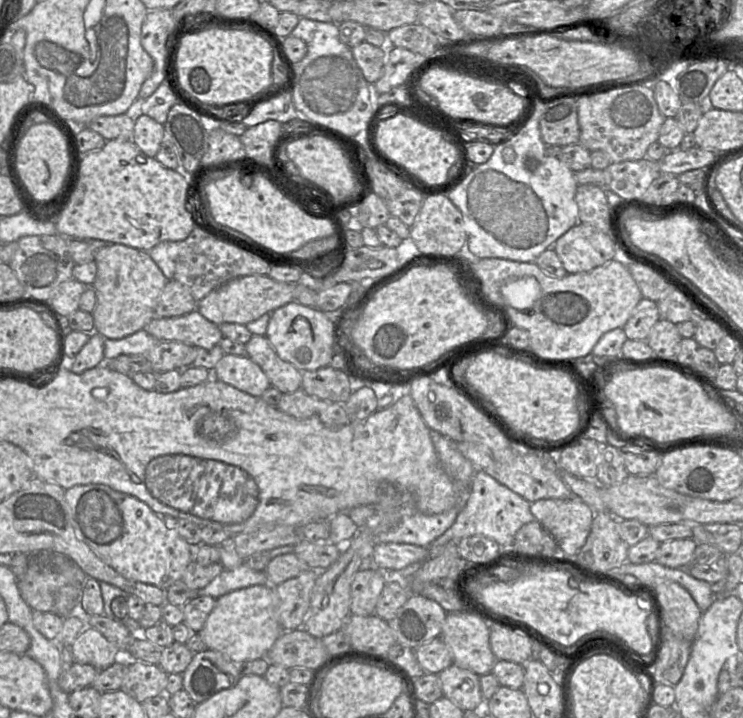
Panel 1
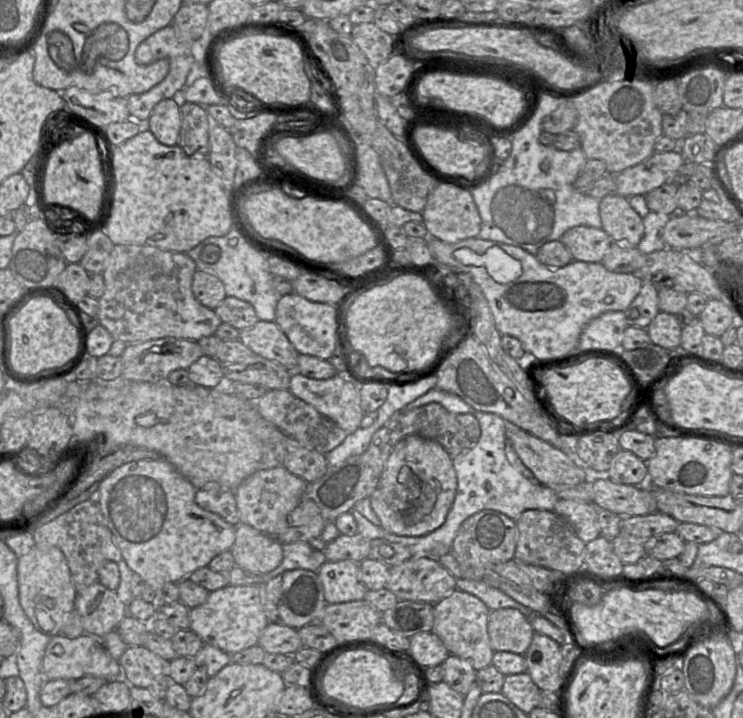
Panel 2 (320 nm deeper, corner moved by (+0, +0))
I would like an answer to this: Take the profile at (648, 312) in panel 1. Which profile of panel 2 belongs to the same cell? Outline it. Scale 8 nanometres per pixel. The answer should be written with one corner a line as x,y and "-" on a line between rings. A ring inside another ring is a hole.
643,282
640,292
624,312
629,326
646,329
659,312
658,288
651,282

